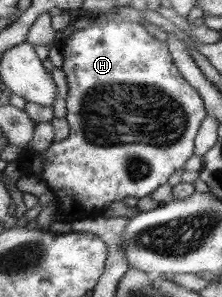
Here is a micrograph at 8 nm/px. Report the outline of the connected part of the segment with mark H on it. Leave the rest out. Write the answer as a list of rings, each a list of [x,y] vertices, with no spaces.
[[[97,20],[76,30],[60,46],[61,69],[68,89],[65,118],[69,134],[42,152],[22,149],[16,159],[24,174],[37,178],[58,199],[56,213],[65,221],[94,218],[112,201],[121,201],[124,197],[141,198],[164,185],[174,171],[182,170],[184,161],[192,155],[194,135],[206,115],[203,98],[179,72],[166,45],[150,35],[130,37],[144,35],[139,23]]]

